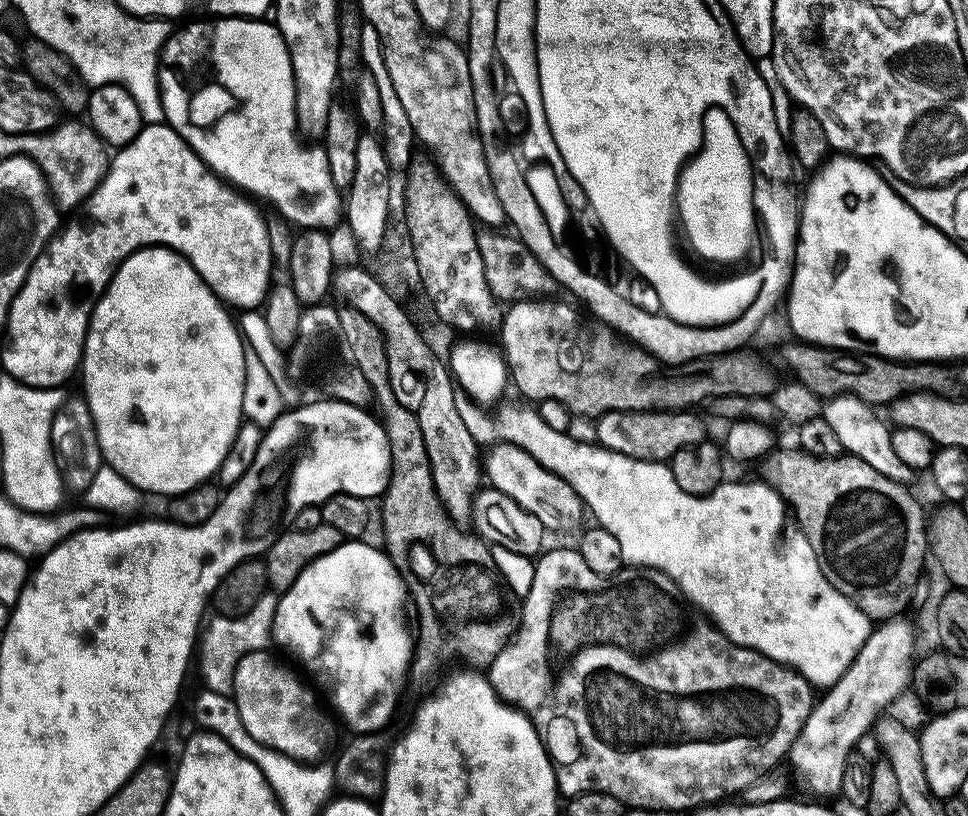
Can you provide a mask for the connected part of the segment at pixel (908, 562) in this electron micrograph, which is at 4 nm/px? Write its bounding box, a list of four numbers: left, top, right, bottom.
[762,446,930,622]

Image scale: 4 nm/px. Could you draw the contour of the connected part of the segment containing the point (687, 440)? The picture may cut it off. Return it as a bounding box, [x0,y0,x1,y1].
[595,410,708,461]

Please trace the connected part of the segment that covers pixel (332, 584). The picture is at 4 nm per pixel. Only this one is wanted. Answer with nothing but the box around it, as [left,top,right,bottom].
[272,538,414,734]

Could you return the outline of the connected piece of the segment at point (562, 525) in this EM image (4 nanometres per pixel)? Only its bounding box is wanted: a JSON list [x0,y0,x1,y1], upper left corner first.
[482,442,586,533]

